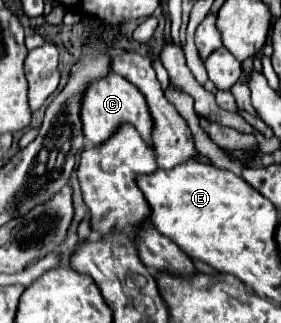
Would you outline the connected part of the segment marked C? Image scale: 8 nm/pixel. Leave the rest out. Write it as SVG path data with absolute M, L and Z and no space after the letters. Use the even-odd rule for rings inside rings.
M115 72L89 84L89 92L85 92L85 100L81 104L81 120L85 138L91 146L105 144L123 124L131 124L137 128L147 146L153 148L153 118L149 112L149 104L137 86L133 86L123 76L117 76Z

